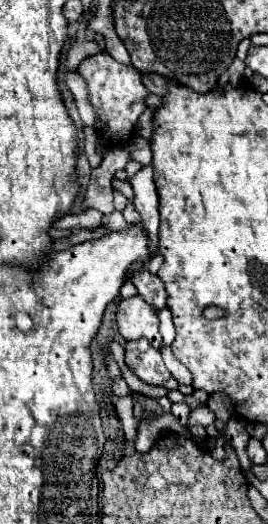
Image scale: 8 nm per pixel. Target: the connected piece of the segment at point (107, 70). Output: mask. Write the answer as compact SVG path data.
M99 52L95 56L89 56L85 58L77 72L87 80L87 86L89 86L89 98L91 98L91 104L97 112L97 118L95 118L95 128L99 130L99 134L103 138L107 138L107 144L117 144L117 142L123 142L131 136L139 116L145 112L147 104L145 104L145 98L151 94L147 90L147 86L143 84L143 74L135 70L135 66L131 64L119 64L117 60L113 60L107 52Z

